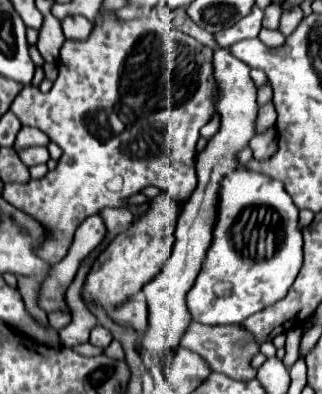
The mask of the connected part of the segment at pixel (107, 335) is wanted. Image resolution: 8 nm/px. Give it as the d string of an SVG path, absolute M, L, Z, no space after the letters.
M97 326L97 328L93 328L91 330L91 338L89 338L89 342L93 344L93 346L97 346L97 348L107 348L109 346L109 342L113 340L113 336L111 336L111 332L107 330L107 328L103 328L103 326Z

